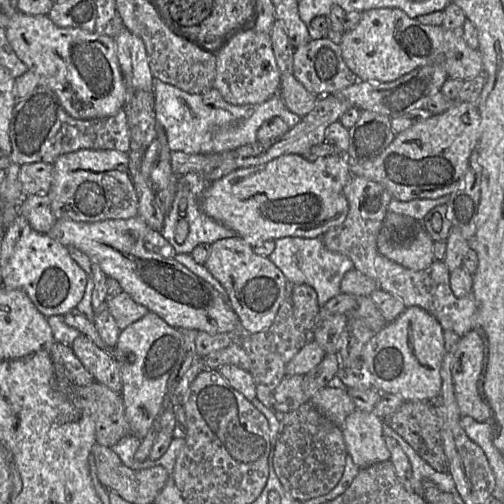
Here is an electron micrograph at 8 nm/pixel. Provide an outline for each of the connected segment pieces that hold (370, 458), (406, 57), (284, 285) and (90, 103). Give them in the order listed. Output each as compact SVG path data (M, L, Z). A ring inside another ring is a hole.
M355 409L341 427L348 456L360 469L389 461L384 423L374 412Z
M376 8L361 12L359 23L340 38L343 60L359 81L391 82L426 65L443 64L451 79L467 80L483 73L478 49L470 48L461 31L426 25L398 8Z
M235 235L210 245L205 267L227 292L228 302L239 320L239 329L254 334L268 329L282 302L289 297L291 285L267 256L258 255L243 238Z
M17 11L5 29L6 38L17 57L32 70L39 85L53 91L63 109L73 118L105 118L123 109L127 85L121 73L114 38L80 28L59 27L47 15L27 15Z

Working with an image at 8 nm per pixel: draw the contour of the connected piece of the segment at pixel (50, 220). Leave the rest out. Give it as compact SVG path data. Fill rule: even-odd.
M48 194L24 198L20 203L20 214L34 231L41 234L47 234L56 220L51 212Z

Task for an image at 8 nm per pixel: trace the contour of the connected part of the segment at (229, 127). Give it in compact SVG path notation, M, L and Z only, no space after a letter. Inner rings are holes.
M155 78L152 92L155 122L165 130L172 152L211 154L234 150L256 142L256 133L267 120L279 117L292 128L302 118L287 109L279 93L261 104L232 105L215 88L202 94L189 94Z

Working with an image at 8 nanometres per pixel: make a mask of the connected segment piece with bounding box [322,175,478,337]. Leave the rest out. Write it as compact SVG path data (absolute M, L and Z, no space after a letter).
M352 175L343 188L343 195L348 202L348 213L344 222L329 229L322 235L323 243L332 252L347 256L354 264L354 269L373 279L378 287L400 299L408 307L417 306L435 317L444 331L453 331L460 337L473 330L474 319L477 313L477 302L473 294L457 297L450 287L450 271L443 261L436 260L430 266L421 270L411 270L383 256L377 248L377 237L384 227L387 208L393 199L391 193L380 183L364 177Z

